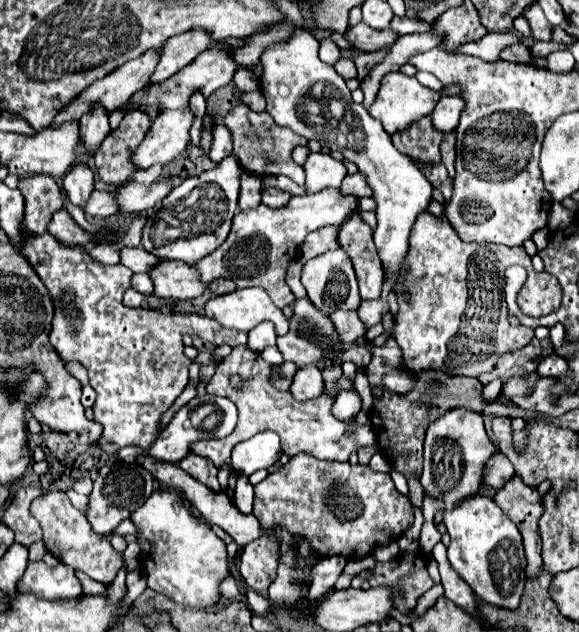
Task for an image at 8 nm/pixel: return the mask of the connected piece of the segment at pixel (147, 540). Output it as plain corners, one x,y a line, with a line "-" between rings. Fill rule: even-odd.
154,490
152,496
132,512
130,520
138,528
140,562
148,588
192,610
210,610
220,602
220,584
232,576
226,542
212,532
210,524
196,518
184,506
176,490

